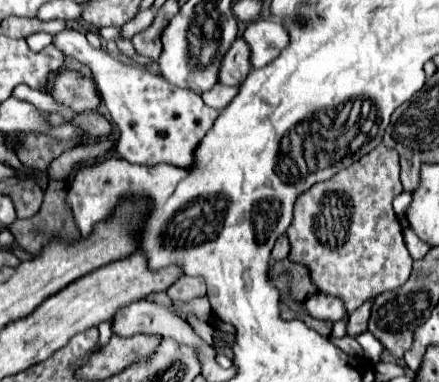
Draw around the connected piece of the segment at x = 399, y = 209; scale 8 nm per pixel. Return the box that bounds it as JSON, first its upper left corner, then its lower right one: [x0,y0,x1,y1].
[392,191,410,217]

